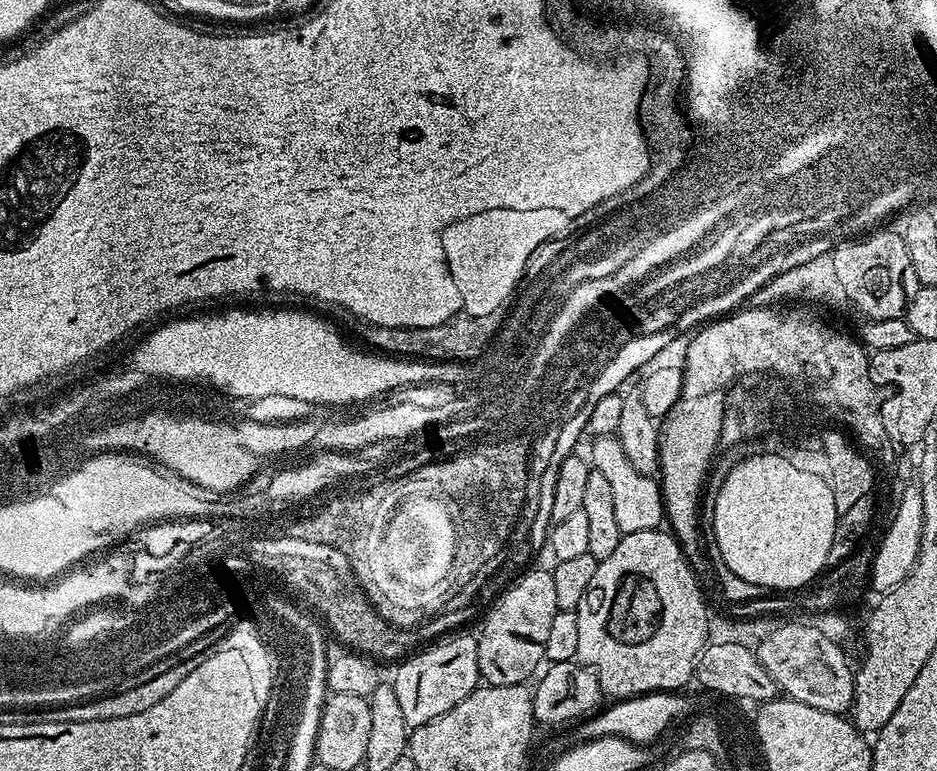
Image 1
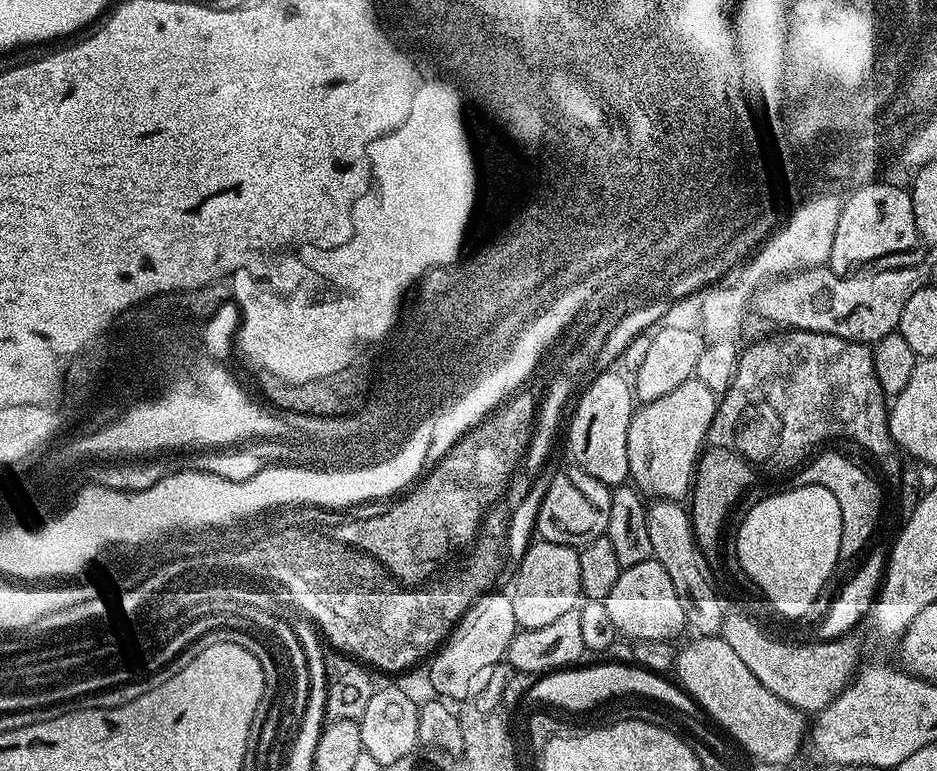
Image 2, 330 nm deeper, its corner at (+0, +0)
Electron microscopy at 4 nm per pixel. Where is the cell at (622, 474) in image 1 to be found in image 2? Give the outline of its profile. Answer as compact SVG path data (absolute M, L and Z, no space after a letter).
M693 378L682 382L682 386L670 390L670 394L666 394L654 402L641 403L633 411L626 430L626 462L631 483L645 497L652 496L648 498L655 498L657 501L674 500L677 502L689 499L697 463L701 457L702 449L709 439L710 424L711 420L715 418L717 405L717 393L712 392L702 381Z

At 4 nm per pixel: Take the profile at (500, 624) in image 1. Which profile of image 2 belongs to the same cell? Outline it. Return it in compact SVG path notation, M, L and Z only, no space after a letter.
M536 542L531 545L515 569L516 581L510 589L514 618L520 628L547 626L560 615L577 611L582 600L578 574L579 561L580 554L575 547L547 542Z

